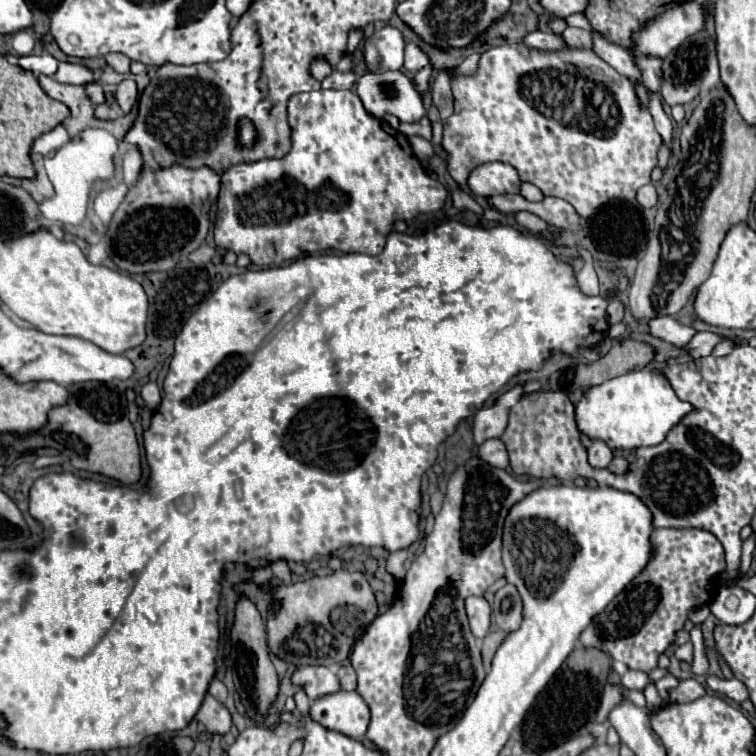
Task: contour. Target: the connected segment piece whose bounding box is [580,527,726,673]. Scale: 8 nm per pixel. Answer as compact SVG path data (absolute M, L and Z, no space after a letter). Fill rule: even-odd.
M696 527L656 529L652 533L652 543L656 551L646 569L616 599L612 599L612 603L600 615L596 615L580 635L580 643L584 647L596 647L608 653L612 659L622 661L628 667L644 673L652 671L658 663L658 657L676 641L676 633L684 629L690 611L694 607L710 605L710 601L714 599L714 589L720 589L718 577L726 569L724 547L716 539L716 535L706 529L696 529Z

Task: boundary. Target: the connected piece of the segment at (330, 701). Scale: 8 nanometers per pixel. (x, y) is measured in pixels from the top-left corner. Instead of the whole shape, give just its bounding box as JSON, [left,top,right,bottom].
[312,691,370,739]

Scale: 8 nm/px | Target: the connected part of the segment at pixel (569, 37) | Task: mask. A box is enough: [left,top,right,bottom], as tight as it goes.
[562,27,590,49]

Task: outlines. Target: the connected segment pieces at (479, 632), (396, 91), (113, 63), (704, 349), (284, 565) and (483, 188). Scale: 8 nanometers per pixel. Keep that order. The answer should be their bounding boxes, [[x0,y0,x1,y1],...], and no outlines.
[[466,597,490,639],[356,71,426,123],[104,53,130,73],[682,331,722,359],[271,560,291,585],[468,161,522,197]]

